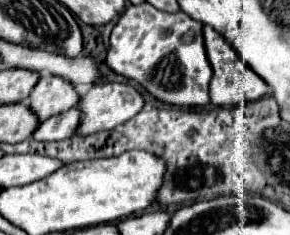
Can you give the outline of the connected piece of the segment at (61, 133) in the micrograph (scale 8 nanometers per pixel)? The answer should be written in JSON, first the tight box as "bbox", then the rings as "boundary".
{"bbox":[33,108,81,142],"boundary":[[[71,108],[65,114],[55,114],[41,122],[41,126],[35,130],[33,138],[41,142],[55,142],[55,140],[65,140],[77,134],[81,122],[81,110]]]}

